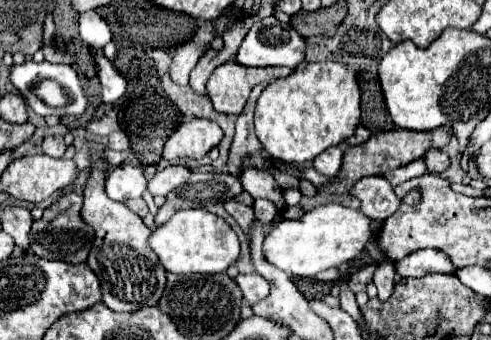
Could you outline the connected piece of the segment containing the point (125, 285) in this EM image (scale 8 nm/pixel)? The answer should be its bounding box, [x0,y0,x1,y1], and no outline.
[81,156,165,312]

